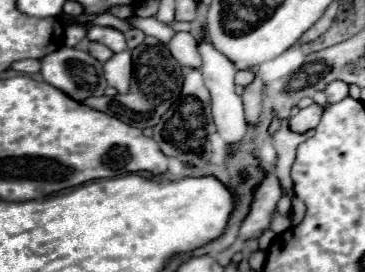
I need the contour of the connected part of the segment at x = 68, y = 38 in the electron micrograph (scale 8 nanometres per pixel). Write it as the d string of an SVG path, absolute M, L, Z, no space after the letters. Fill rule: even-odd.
M77 26L66 28L64 44L68 47L74 47L83 36L85 36L85 30L81 30L81 28L77 28Z

